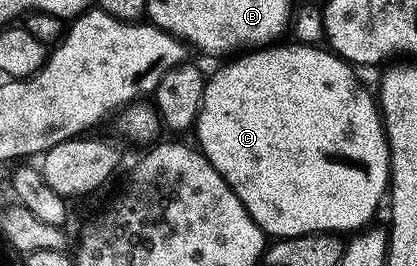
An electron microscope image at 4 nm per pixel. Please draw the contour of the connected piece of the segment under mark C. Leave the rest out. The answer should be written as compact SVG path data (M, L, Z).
M273 45L273 46L271 46L271 47L269 47L269 48L267 48L267 49L256 49L256 50L253 50L253 51L252 51L252 52L251 52L251 53L248 53L248 54L245 54L245 55L244 55L244 56L243 56L243 57L240 57L240 58L237 58L237 59L236 59L236 60L235 60L235 61L232 61L232 62L236 62L236 61L237 61L237 63L232 63L232 64L230 64L230 65L229 65L229 67L224 67L224 68L222 68L222 69L221 69L221 71L220 71L220 72L218 72L218 73L217 73L217 75L216 75L216 76L214 76L214 77L213 77L213 75L212 75L212 76L211 76L211 78L209 78L209 79L208 79L208 80L207 80L207 87L206 87L206 89L205 89L205 97L204 97L204 100L203 100L203 101L202 101L202 105L201 105L201 111L200 111L200 116L198 116L198 117L197 117L197 121L196 121L196 125L195 125L195 128L194 128L194 136L195 136L195 135L196 135L196 139L197 139L197 141L196 141L196 140L195 140L195 142L196 142L196 143L197 143L197 144L198 144L198 147L199 147L199 150L200 150L200 151L201 151L201 152L202 152L202 153L203 153L203 154L204 154L204 156L205 156L205 157L207 157L207 158L208 158L208 160L209 160L209 161L210 161L210 165L214 165L214 169L215 169L215 170L216 170L216 171L217 171L217 172L218 172L218 173L219 173L219 174L220 174L220 175L221 175L221 177L222 177L222 178L223 178L223 179L224 179L224 180L225 180L225 181L226 181L226 185L230 185L230 189L234 189L234 193L235 193L235 194L236 194L236 196L237 196L237 197L238 197L238 201L242 201L242 205L246 205L246 209L247 209L247 210L248 210L248 212L249 212L249 213L250 213L250 217L254 217L254 221L255 221L255 222L256 222L256 224L258 224L258 226L259 226L259 227L260 227L260 228L262 228L262 229L263 229L263 231L264 231L264 234L265 234L265 236L268 236L268 237L275 237L275 238L276 238L276 239L277 239L277 240L283 240L283 239L292 239L292 238L302 238L302 237L303 237L303 235L316 235L316 234L326 234L326 233L328 233L328 232L333 232L333 233L345 233L345 232L344 232L344 231L354 231L354 232L352 232L352 233L360 233L360 232L363 232L363 231L364 231L364 230L365 230L365 229L363 229L363 227L364 227L364 226L366 226L366 225L367 225L367 223L368 223L368 222L370 222L370 221L371 221L371 219L372 219L372 218L374 218L374 217L375 217L375 215L376 215L376 214L378 214L378 213L379 213L379 211L380 211L380 202L382 202L382 201L383 201L383 199L384 199L384 202L385 202L385 199L386 199L386 196L387 196L387 195L388 195L388 194L389 194L389 191L390 191L390 180L391 180L391 178L392 178L392 158L391 158L391 157L390 157L390 148L389 148L389 147L388 147L388 139L387 139L387 133L386 133L386 132L385 132L385 131L384 131L384 120L383 120L383 119L382 119L382 118L381 118L381 109L380 109L380 107L379 107L379 106L378 106L378 103L377 103L377 100L376 100L376 99L375 99L375 98L374 98L374 95L373 95L373 92L372 92L372 95L371 95L371 93L370 93L370 92L368 92L368 91L367 91L367 89L366 89L366 88L364 88L364 87L363 87L363 85L362 85L362 84L360 84L360 79L359 79L359 77L358 77L358 76L356 76L356 75L359 75L359 74L357 74L357 72L356 72L356 71L355 71L355 70L354 70L354 68L353 68L353 66L352 66L352 64L351 64L351 63L345 63L345 62L344 62L344 60L343 60L343 59L341 59L341 58L340 58L340 56L339 56L339 55L337 55L337 54L335 54L335 53L333 53L333 52L332 52L332 51L331 51L331 50L328 50L328 49L323 49L323 50L324 50L324 51L319 51L319 50L320 50L320 49L321 49L321 48L320 48L320 47L319 47L319 46L316 46L316 45L295 45L295 46L296 46L296 47L284 47L284 46L285 46L285 45Z

